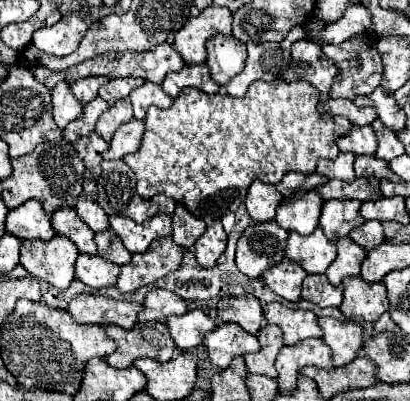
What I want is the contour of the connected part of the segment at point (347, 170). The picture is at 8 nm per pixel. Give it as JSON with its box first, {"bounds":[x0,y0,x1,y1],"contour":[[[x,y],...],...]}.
{"bounds":[317,153,355,183],"contour":[[[339,153],[337,159],[331,161],[319,161],[317,163],[317,173],[327,177],[327,179],[341,179],[345,183],[355,181],[355,171],[353,171],[353,161],[355,155],[351,153]]]}

